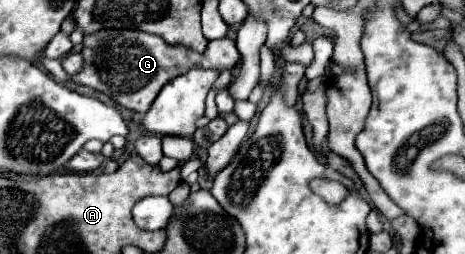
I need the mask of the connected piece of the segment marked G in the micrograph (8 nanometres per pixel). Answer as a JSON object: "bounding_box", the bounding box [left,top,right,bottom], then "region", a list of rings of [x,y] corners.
{"bounding_box":[74,30,240,112],"region":[[[100,30],[98,34],[84,36],[84,70],[74,76],[74,82],[104,92],[120,106],[134,112],[148,112],[154,98],[166,82],[174,76],[188,72],[190,68],[216,68],[230,70],[238,64],[240,52],[232,38],[220,38],[208,42],[204,54],[186,50],[184,46],[170,46],[162,38],[142,34],[138,30]]]}

